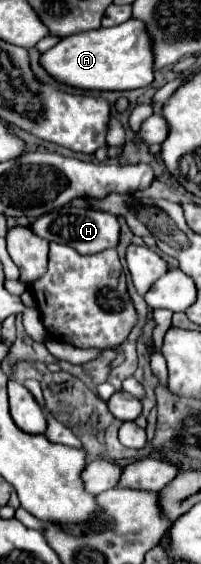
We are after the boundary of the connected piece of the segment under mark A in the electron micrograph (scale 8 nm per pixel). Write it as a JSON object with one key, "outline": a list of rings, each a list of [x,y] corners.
{"outline":[[[130,19],[118,27],[100,27],[76,37],[62,39],[56,47],[42,53],[42,67],[58,81],[98,91],[126,91],[146,87],[154,81],[152,39],[142,21]]]}

